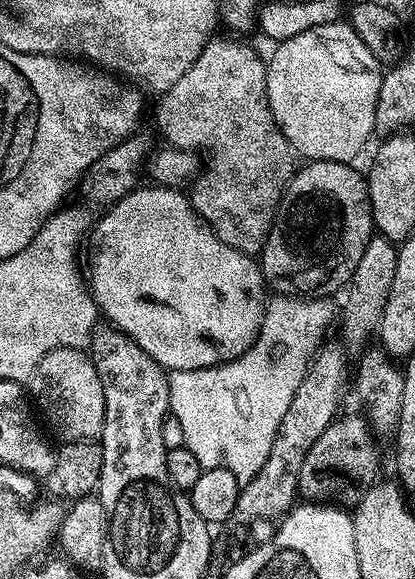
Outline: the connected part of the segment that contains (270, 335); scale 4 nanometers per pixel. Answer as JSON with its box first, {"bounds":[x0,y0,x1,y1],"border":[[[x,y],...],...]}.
{"bounds":[168,294,337,485],"border":[[[272,294],[265,303],[259,337],[248,351],[228,363],[220,363],[218,367],[172,371],[168,374],[170,418],[181,425],[183,446],[189,449],[189,453],[193,453],[193,457],[197,457],[203,468],[221,467],[244,485],[265,465],[269,449],[273,449],[273,437],[277,437],[277,429],[281,429],[281,417],[285,417],[289,401],[293,401],[293,393],[297,393],[297,385],[301,385],[311,358],[323,346],[323,334],[326,333],[331,318],[334,315],[336,318],[337,307],[331,302],[327,297]]]}

